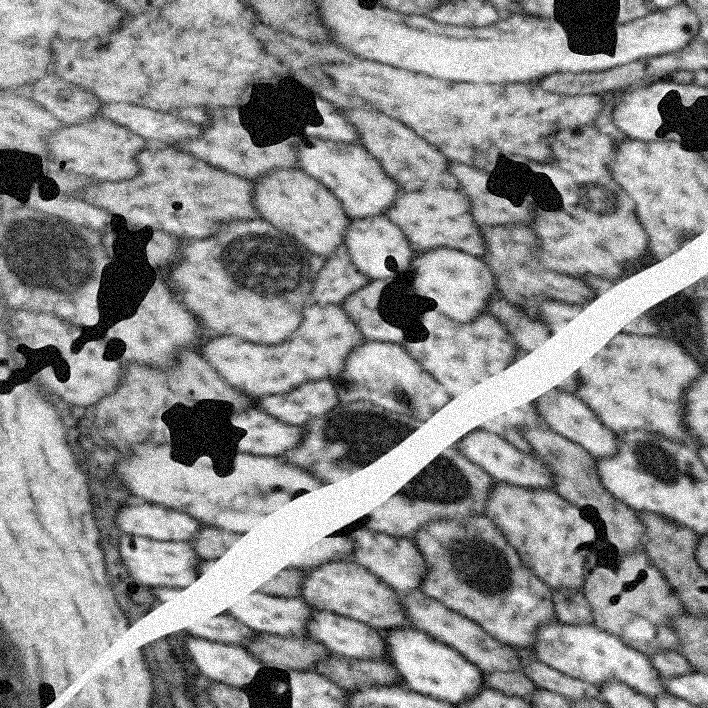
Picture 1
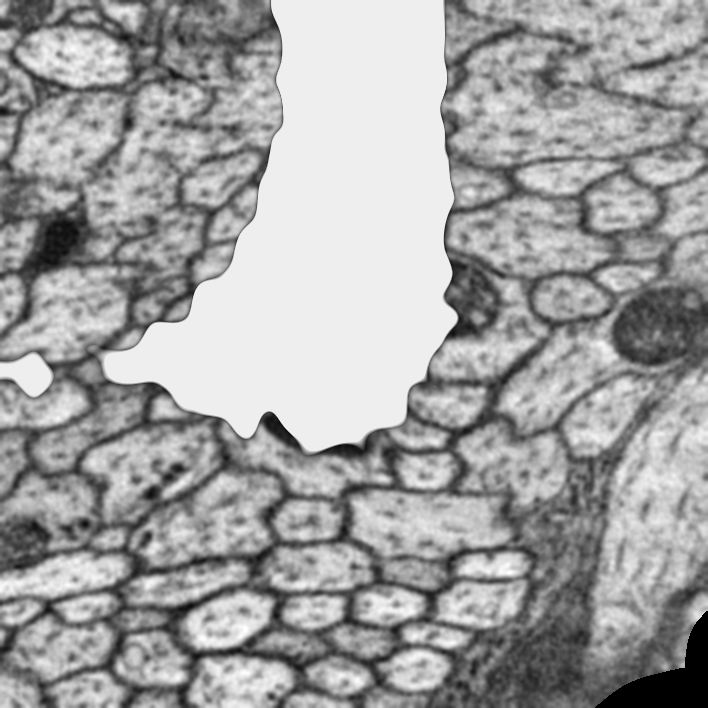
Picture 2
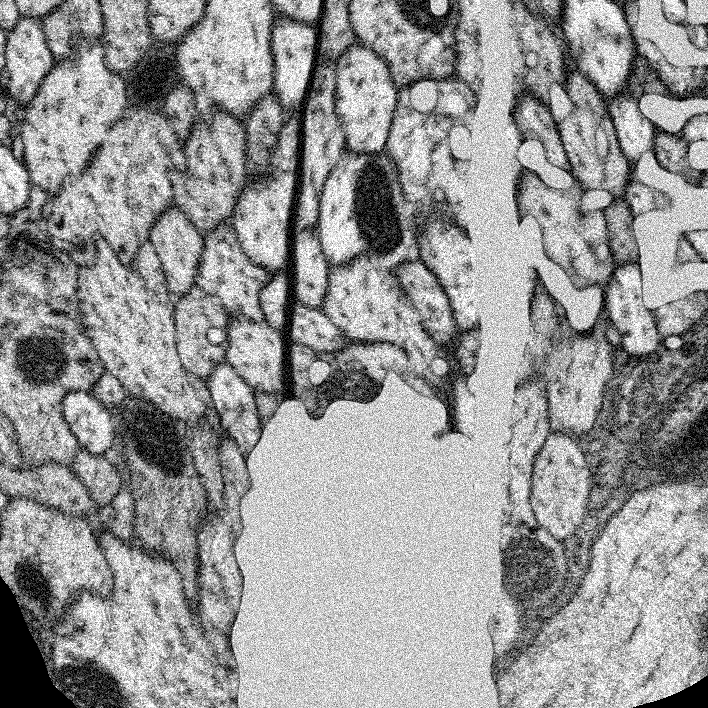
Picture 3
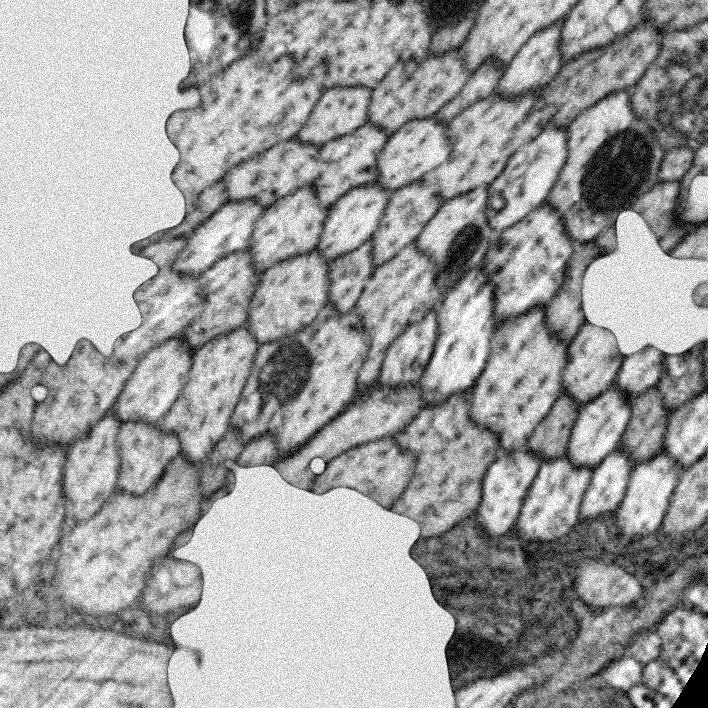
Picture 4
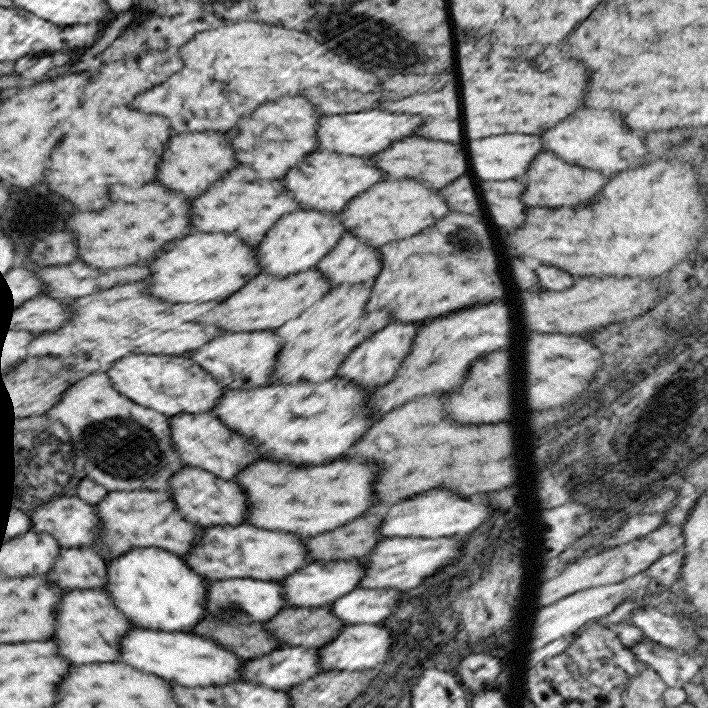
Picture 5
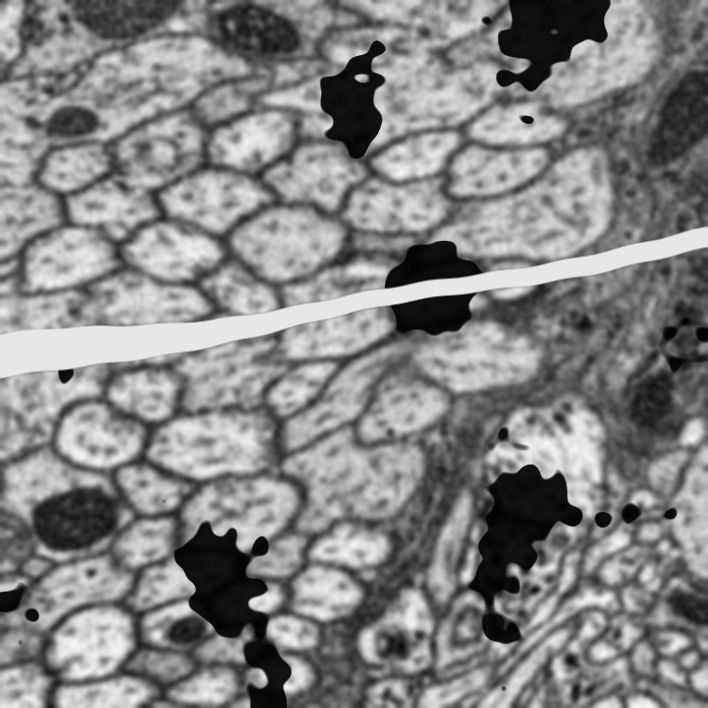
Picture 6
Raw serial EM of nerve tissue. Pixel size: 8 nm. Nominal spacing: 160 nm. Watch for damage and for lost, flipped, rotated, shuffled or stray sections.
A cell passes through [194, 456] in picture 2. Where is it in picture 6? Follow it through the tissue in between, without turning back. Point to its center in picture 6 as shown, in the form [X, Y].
[73, 515]

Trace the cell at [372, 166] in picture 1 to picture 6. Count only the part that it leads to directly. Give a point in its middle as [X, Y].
[209, 200]

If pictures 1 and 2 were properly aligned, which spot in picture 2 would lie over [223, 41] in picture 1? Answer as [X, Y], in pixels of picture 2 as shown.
[522, 88]

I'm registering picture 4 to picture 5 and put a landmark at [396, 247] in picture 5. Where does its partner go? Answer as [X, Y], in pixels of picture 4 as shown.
[339, 295]

